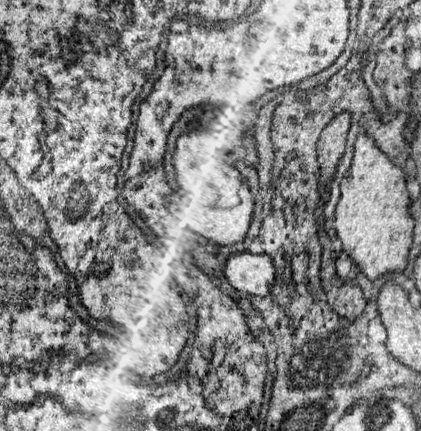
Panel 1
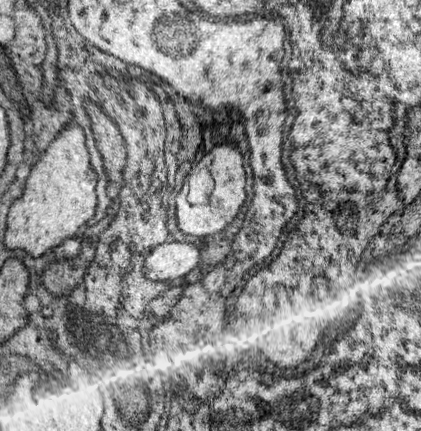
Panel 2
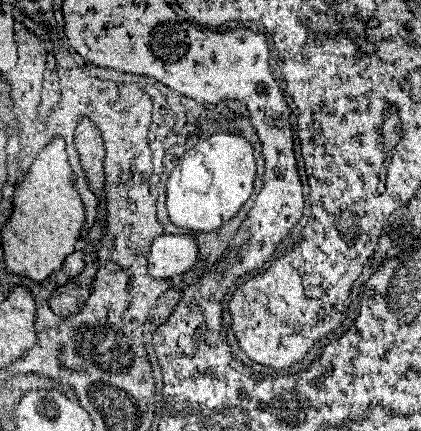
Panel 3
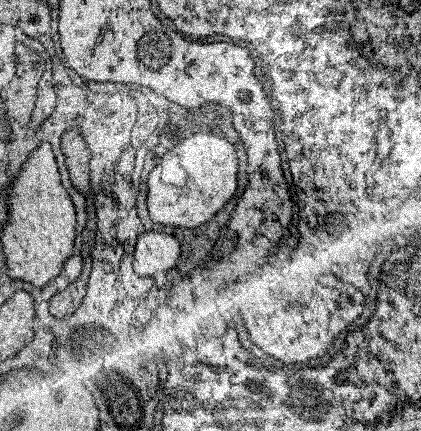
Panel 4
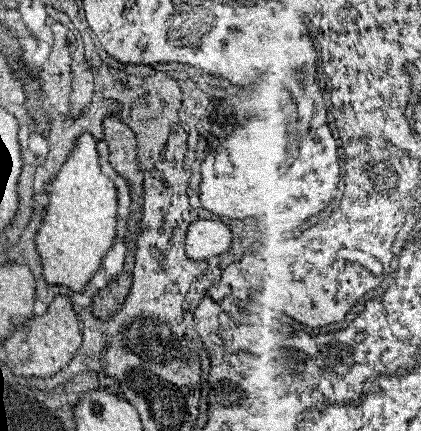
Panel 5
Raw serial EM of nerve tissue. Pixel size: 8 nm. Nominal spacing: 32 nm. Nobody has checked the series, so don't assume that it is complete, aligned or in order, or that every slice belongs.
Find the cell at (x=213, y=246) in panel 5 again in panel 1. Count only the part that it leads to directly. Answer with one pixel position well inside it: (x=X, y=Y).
(x=254, y=275)

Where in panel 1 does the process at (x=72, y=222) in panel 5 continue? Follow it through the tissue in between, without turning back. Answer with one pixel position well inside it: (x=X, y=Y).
(x=371, y=213)

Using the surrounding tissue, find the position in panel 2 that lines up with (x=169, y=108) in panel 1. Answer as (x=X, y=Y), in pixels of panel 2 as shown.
(x=256, y=115)

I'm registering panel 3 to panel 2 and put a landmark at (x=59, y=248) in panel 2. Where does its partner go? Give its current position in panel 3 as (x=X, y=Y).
(x=61, y=265)

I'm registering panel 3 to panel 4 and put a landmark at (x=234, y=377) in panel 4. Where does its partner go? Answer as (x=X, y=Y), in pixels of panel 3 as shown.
(x=226, y=386)

